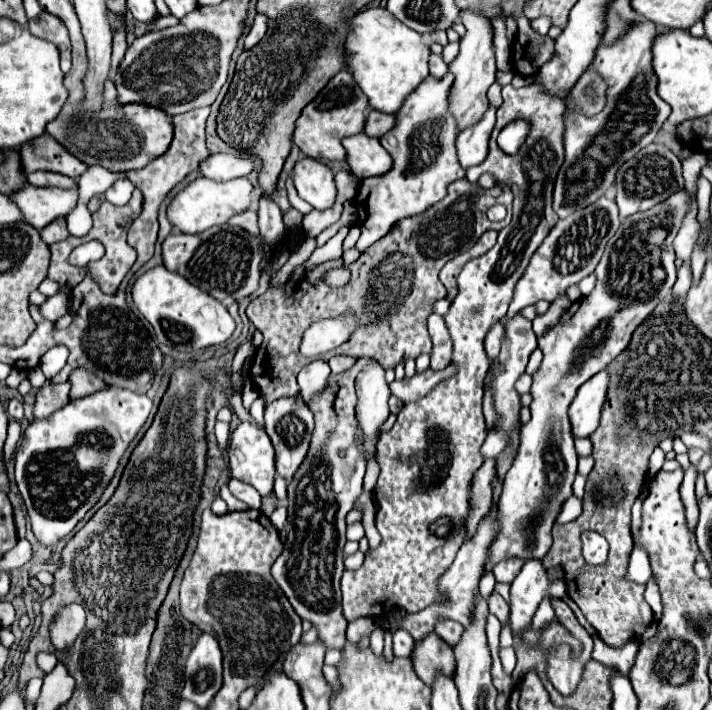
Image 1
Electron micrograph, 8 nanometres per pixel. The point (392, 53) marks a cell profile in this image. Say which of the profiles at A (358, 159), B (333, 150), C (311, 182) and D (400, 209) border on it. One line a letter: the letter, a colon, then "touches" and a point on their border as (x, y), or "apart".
A: apart
B: touches (359, 87)
C: apart
D: touches (410, 93)

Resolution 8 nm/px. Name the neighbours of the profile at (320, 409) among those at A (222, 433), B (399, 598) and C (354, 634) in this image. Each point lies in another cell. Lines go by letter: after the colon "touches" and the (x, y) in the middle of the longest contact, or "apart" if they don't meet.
A: apart
B: touches (342, 597)
C: touches (346, 631)

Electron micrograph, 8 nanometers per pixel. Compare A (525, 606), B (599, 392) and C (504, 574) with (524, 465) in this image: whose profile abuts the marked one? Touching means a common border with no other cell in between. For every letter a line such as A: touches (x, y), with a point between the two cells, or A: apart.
A: touches (531, 558)
B: touches (575, 396)
C: touches (507, 558)

